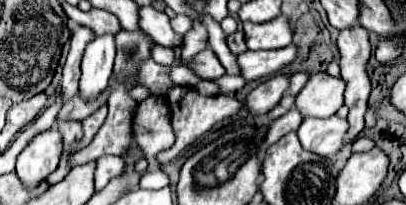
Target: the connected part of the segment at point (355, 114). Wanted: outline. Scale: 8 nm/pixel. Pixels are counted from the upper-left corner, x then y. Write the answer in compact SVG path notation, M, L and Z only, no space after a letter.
M354 26L348 30L342 30L338 36L338 50L340 50L340 68L342 68L342 80L346 82L344 92L344 104L348 106L348 124L350 132L346 132L346 144L354 142L356 136L364 130L364 112L368 108L368 96L370 96L370 78L366 74L366 64L370 58L370 42L368 42L368 30L362 26Z

